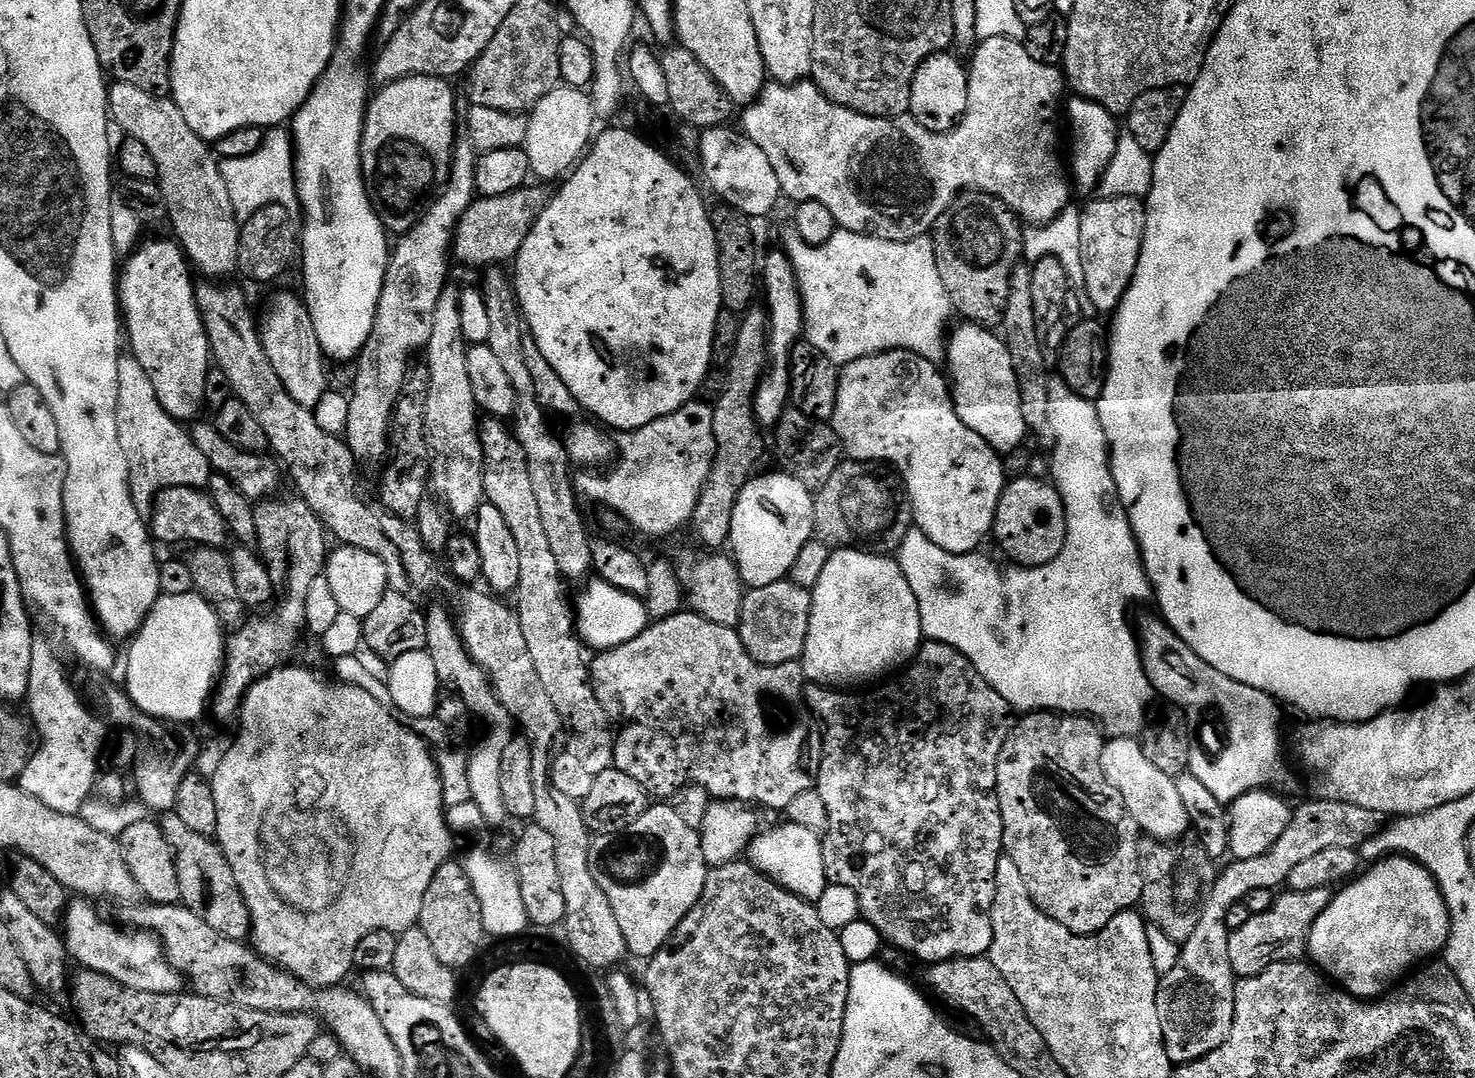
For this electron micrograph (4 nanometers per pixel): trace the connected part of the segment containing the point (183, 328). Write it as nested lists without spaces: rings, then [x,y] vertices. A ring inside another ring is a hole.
[[[152,240],[141,243],[131,256],[123,261],[118,272],[118,299],[122,313],[122,324],[126,329],[126,344],[130,354],[146,370],[146,378],[150,378],[150,386],[154,386],[154,394],[174,419],[189,422],[206,408],[204,395],[208,385],[210,371],[210,353],[208,335],[198,310],[196,301],[196,284],[192,280],[192,272],[188,269],[188,260],[184,252],[172,240]]]

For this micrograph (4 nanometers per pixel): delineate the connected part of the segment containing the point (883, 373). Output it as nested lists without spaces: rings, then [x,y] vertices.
[[[879,352],[873,356],[866,358],[858,358],[854,362],[843,365],[842,371],[839,373],[838,379],[838,396],[836,405],[830,421],[830,427],[836,434],[837,441],[842,445],[843,451],[848,452],[853,461],[856,462],[883,462],[896,469],[904,479],[904,485],[908,491],[910,498],[910,506],[912,507],[911,523],[920,529],[922,534],[926,534],[926,538],[930,538],[930,542],[934,542],[934,546],[942,546],[942,550],[950,550],[950,554],[966,554],[967,552],[975,553],[976,548],[984,539],[989,539],[990,533],[993,531],[996,522],[996,511],[998,510],[998,502],[1004,493],[1006,477],[1004,474],[1004,462],[1001,453],[995,452],[982,438],[978,438],[978,434],[974,434],[974,430],[970,430],[958,418],[956,407],[952,401],[952,393],[950,384],[947,379],[936,369],[937,365],[933,361],[926,360],[921,356],[916,356],[912,352]]]

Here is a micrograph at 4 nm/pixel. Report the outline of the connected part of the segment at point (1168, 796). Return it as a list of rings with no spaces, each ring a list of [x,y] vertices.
[[[1120,736],[1117,740],[1109,739],[1102,750],[1102,770],[1110,786],[1114,786],[1118,794],[1122,794],[1126,810],[1130,810],[1134,822],[1145,837],[1155,840],[1179,840],[1189,835],[1186,806],[1182,806],[1175,779],[1162,774],[1162,770],[1155,768],[1154,762],[1144,756],[1139,739],[1131,740],[1128,736]]]

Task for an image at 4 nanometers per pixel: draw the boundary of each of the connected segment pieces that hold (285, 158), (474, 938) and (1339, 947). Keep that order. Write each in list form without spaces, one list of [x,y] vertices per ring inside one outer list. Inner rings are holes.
[[[287,127],[267,129],[262,146],[258,146],[254,154],[248,154],[246,158],[221,159],[219,163],[222,179],[226,182],[230,201],[240,222],[250,219],[266,206],[277,204],[290,213],[300,208],[300,198],[296,194],[296,154],[292,133]]]
[[[449,862],[438,866],[430,882],[430,890],[426,890],[426,898],[422,898],[418,927],[422,934],[426,934],[426,939],[430,941],[434,955],[442,962],[442,966],[461,970],[460,968],[468,968],[475,962],[480,947],[486,941],[486,933],[482,922],[482,906],[478,906],[474,886],[463,863]]]
[[[1411,855],[1385,856],[1369,868],[1372,869],[1365,876],[1357,875],[1333,895],[1326,910],[1318,914],[1310,937],[1311,963],[1329,980],[1359,1000],[1375,1000],[1383,996],[1409,970],[1429,958],[1439,957],[1448,946],[1450,934],[1448,907],[1438,882],[1430,870],[1420,865],[1419,859]]]

